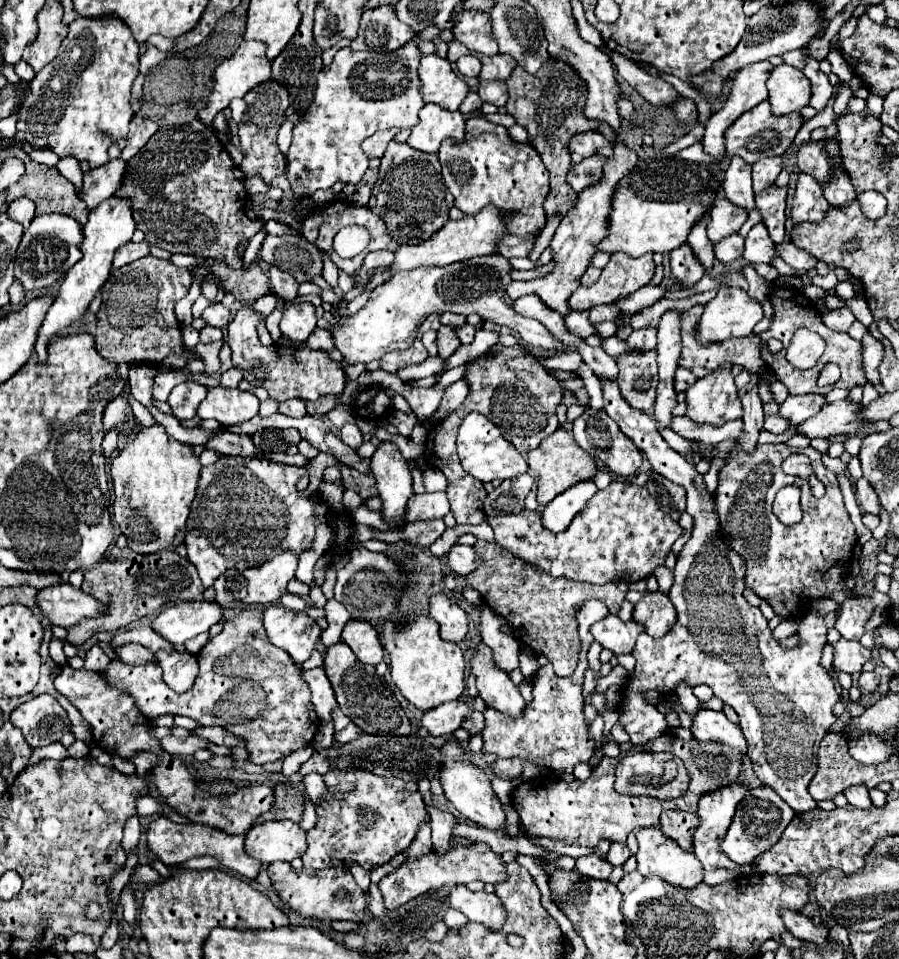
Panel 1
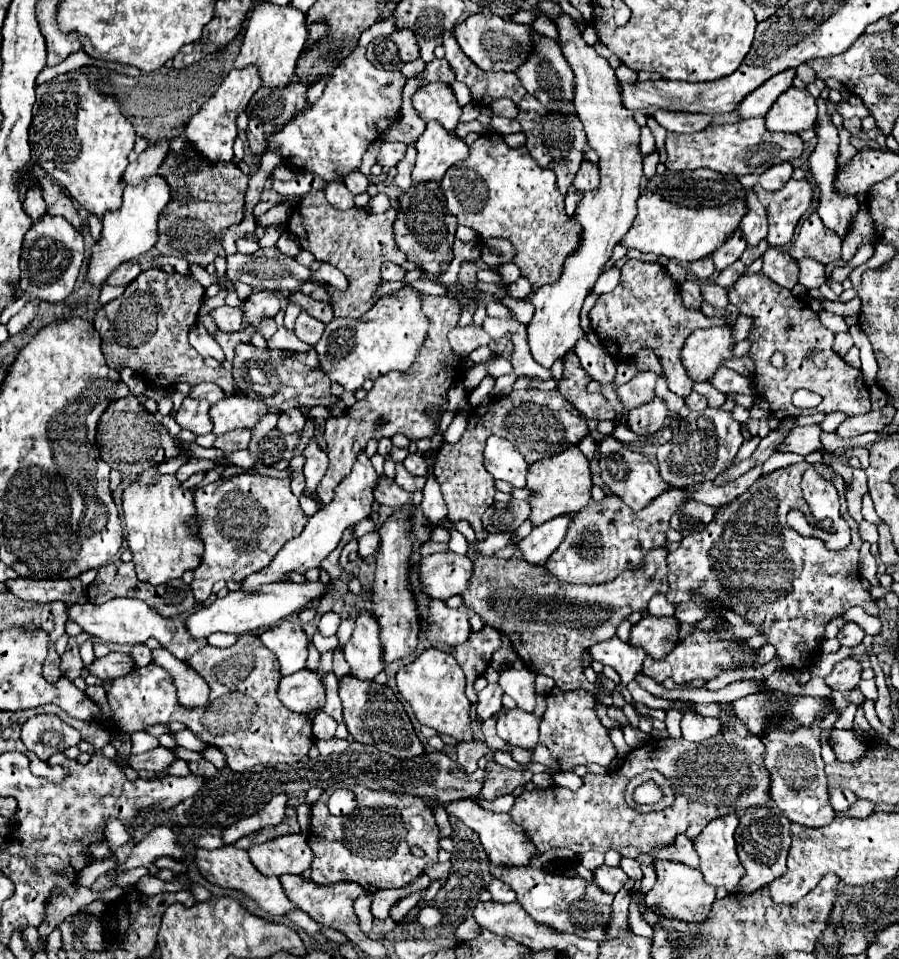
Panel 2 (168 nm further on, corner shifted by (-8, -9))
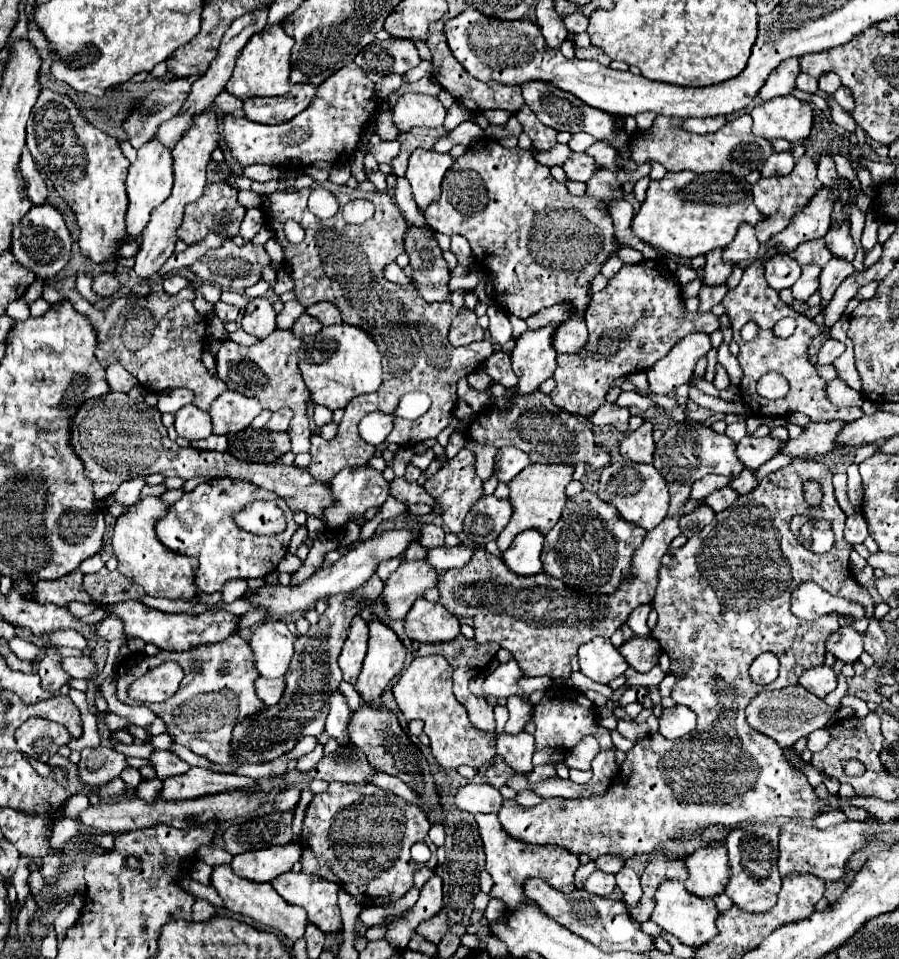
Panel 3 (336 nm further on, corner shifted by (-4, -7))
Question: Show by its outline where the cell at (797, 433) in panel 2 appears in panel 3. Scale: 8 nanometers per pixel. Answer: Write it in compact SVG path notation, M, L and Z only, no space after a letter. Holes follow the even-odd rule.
M773 435L767 437L745 437L737 445L737 457L743 461L745 467L757 469L775 455L781 453L781 447L785 447L787 441L781 441Z

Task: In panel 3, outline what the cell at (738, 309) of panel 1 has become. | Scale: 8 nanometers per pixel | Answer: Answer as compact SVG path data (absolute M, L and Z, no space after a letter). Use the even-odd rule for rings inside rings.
M693 333L681 339L665 359L657 361L655 367L651 367L647 373L649 385L653 393L669 393L677 389L683 383L691 381L691 373L695 369L695 363L705 357L711 349L711 339L705 333Z

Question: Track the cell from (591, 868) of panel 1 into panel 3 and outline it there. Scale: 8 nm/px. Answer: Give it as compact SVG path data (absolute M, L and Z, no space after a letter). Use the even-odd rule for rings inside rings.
M595 869L585 883L585 889L593 895L607 897L615 889L615 875L609 875L609 873L603 873L603 871Z

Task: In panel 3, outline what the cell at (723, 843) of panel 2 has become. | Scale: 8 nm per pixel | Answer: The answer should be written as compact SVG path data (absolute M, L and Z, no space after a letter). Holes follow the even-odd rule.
M709 841L703 849L693 851L685 863L689 867L687 891L697 897L715 897L725 891L729 883L729 861L723 841Z

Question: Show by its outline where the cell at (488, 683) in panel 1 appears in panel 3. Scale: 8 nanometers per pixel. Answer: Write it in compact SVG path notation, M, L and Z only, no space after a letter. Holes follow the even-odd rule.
M521 731L517 735L497 735L497 753L503 755L503 759L517 771L517 773L527 773L533 769L531 757L535 751L533 735L527 731Z

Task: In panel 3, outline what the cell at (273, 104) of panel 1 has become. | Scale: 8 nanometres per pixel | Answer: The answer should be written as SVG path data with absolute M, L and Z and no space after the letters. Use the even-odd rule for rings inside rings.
M291 85L287 95L273 97L273 99L249 99L243 105L245 117L255 123L285 123L293 119L297 113L301 113L311 99L315 97L313 85Z

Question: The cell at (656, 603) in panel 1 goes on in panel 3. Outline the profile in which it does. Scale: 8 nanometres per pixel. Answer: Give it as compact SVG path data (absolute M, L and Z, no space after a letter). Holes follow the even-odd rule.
M633 635L627 643L619 647L619 651L621 655L625 655L627 663L641 673L647 673L651 667L655 667L661 657L661 645L651 635L643 635L643 637Z

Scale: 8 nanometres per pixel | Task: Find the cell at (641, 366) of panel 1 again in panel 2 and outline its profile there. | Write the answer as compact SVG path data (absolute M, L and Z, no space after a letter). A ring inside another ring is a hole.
M655 399L649 405L633 409L627 415L627 425L633 433L647 437L647 435L657 433L663 427L663 421L667 415L669 415L667 405L661 399Z

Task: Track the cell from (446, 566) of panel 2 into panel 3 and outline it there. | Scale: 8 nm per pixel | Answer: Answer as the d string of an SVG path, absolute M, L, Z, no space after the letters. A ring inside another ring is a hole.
M427 559L421 561L403 561L395 573L385 581L383 599L391 619L403 619L409 613L409 607L425 595L427 589L437 587L441 573Z

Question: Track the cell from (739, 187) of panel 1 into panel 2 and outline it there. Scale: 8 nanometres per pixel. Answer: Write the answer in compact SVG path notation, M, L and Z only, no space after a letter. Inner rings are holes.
M749 191L749 213L745 215L745 221L741 221L741 231L749 247L767 237L767 215L753 191Z

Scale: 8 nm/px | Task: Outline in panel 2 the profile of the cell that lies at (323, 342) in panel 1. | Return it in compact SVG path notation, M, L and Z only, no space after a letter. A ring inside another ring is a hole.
M280 327L270 339L267 340L270 349L290 350L292 352L308 352L313 346L300 341L294 331Z

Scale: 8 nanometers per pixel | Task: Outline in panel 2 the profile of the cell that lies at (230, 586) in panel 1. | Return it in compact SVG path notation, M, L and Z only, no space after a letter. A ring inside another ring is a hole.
M361 453L361 457L357 459L357 465L353 465L351 475L337 485L333 501L329 505L325 505L321 511L317 511L307 521L307 525L305 525L305 529L303 529L303 533L299 537L295 537L293 541L285 543L285 549L281 549L281 553L277 553L277 557L273 559L273 565L269 565L269 569L263 569L261 573L255 573L249 579L245 579L241 583L241 589L257 589L257 587L261 587L265 583L283 581L283 579L287 579L285 577L287 571L305 573L311 567L319 567L319 563L337 547L337 543L343 537L343 531L371 515L371 505L375 501L373 489L377 487L377 481L379 481L379 477L377 477L369 457L365 453Z

